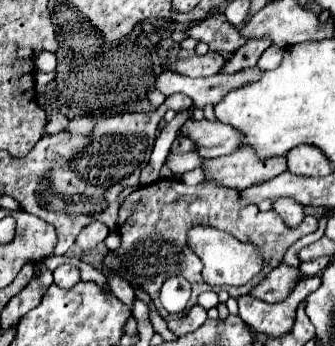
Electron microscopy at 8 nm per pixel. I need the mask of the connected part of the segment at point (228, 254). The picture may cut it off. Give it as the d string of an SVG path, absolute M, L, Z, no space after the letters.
M190 227L188 247L202 259L202 277L208 285L244 285L252 281L264 267L260 250L252 243L240 243L236 237L214 227Z

